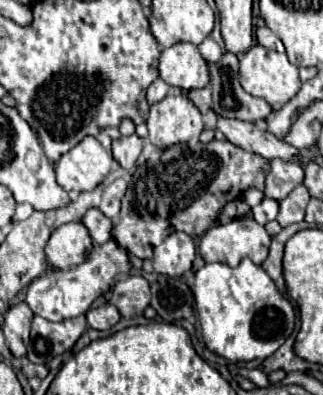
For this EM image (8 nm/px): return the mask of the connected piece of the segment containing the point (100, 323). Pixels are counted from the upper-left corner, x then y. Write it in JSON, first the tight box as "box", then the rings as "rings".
{"box":[86,303,120,331],"rings":[[[106,303],[106,305],[102,305],[102,307],[88,309],[88,311],[86,311],[86,319],[88,319],[88,327],[106,331],[106,329],[114,327],[114,325],[120,321],[120,313],[118,313],[118,309],[116,309],[114,305]]]}

